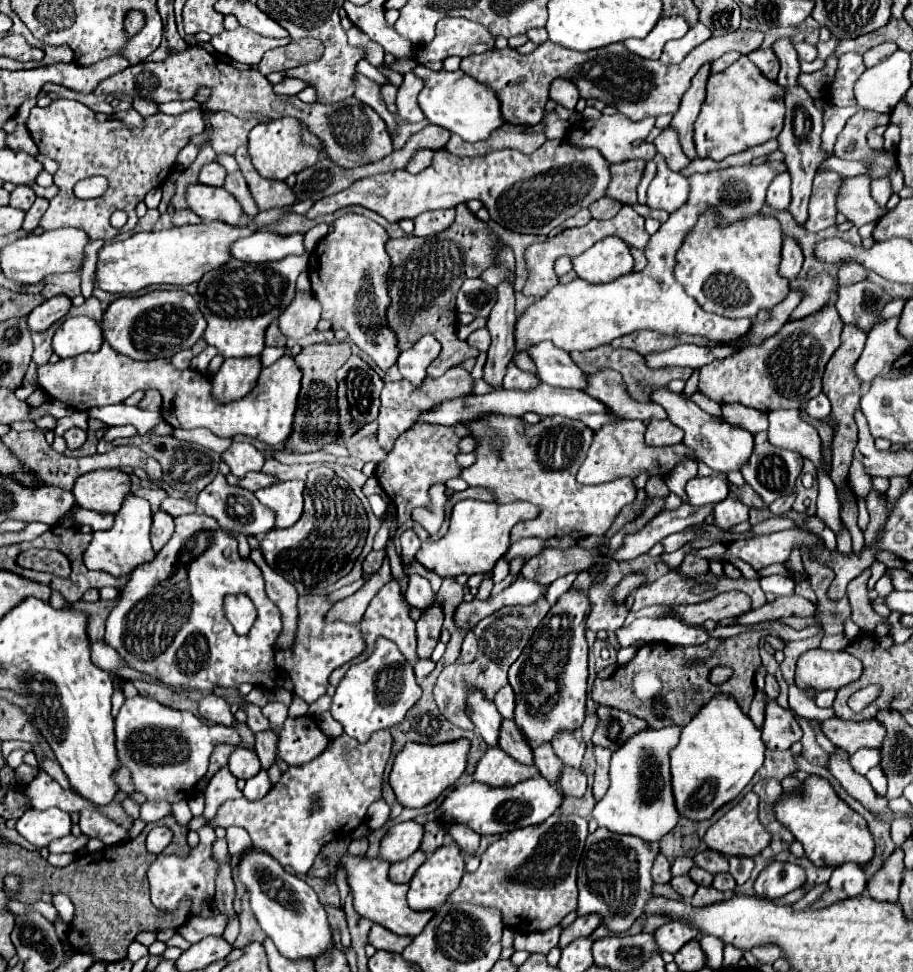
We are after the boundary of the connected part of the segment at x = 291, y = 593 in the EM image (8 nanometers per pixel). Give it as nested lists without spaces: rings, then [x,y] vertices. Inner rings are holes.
[[[260,549],[258,551],[252,551],[250,558],[262,571],[264,581],[266,581],[266,595],[276,603],[276,607],[280,609],[282,617],[284,617],[284,637],[280,639],[280,645],[288,645],[292,635],[294,635],[294,629],[296,629],[296,599],[298,599],[298,593],[294,589],[292,583],[288,583],[282,575],[274,573],[265,559],[263,559]]]

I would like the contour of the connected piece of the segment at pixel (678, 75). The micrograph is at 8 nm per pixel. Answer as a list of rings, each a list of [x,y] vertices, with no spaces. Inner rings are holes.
[[[734,31],[724,37],[710,37],[700,47],[688,53],[688,57],[680,65],[664,65],[652,59],[640,59],[632,55],[624,43],[612,43],[608,47],[592,49],[586,53],[568,51],[552,41],[538,45],[536,51],[528,55],[520,55],[516,49],[490,49],[480,55],[464,57],[460,69],[488,85],[502,103],[502,115],[512,125],[538,125],[544,113],[544,101],[548,99],[548,87],[556,77],[572,79],[580,91],[580,97],[600,99],[606,105],[616,107],[622,115],[632,121],[642,121],[646,117],[674,115],[680,107],[680,99],[684,91],[690,87],[692,77],[704,63],[712,63],[728,51],[750,53],[762,45],[762,35],[758,31]]]

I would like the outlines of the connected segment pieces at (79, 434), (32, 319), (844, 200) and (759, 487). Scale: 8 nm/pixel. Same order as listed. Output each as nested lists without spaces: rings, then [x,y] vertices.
[[[68,429],[66,433],[64,433],[64,439],[66,439],[66,445],[68,445],[68,449],[78,449],[78,447],[82,447],[84,445],[84,441],[86,441],[86,431],[82,431],[82,429]]]
[[[58,295],[58,297],[52,297],[52,299],[44,301],[42,305],[38,305],[28,315],[30,331],[46,331],[52,323],[62,319],[68,313],[70,307],[72,307],[72,303],[70,303],[70,299],[66,295]]]
[[[844,177],[844,185],[838,197],[838,211],[846,215],[854,227],[862,227],[866,223],[878,221],[886,209],[880,207],[870,197],[870,177]]]
[[[762,431],[762,433],[756,433],[754,435],[754,451],[752,451],[748,463],[744,463],[744,465],[746,467],[740,467],[740,473],[744,475],[746,483],[762,497],[762,501],[766,505],[770,505],[778,497],[784,497],[784,495],[792,495],[794,493],[796,479],[798,479],[798,475],[802,471],[802,457],[798,453],[772,447],[768,443],[768,439],[766,439],[766,433]]]

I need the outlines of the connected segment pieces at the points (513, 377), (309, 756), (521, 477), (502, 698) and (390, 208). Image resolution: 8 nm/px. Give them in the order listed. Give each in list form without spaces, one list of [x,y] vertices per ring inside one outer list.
[[[510,363],[508,365],[508,371],[506,371],[506,375],[504,375],[504,389],[532,389],[532,387],[536,387],[536,383],[538,383],[540,379],[536,377],[536,375],[532,375],[532,373],[524,373],[524,371],[520,371],[520,369],[516,369],[516,365],[514,363]]]
[[[298,717],[286,719],[282,725],[278,749],[280,757],[290,767],[300,767],[322,755],[328,745],[328,737],[318,729],[316,719],[312,717]]]
[[[492,415],[488,419],[468,423],[470,435],[478,439],[476,463],[462,471],[462,479],[470,487],[486,487],[496,495],[496,503],[506,501],[530,501],[542,509],[534,521],[518,523],[510,539],[538,537],[548,539],[556,535],[572,535],[582,539],[586,535],[604,535],[612,525],[612,519],[620,513],[620,507],[628,505],[636,497],[631,479],[616,479],[602,485],[580,485],[576,471],[586,457],[592,443],[592,429],[574,419],[544,417],[538,425],[530,427],[520,417]]]
[[[510,685],[502,687],[502,689],[496,693],[494,703],[496,703],[496,707],[498,707],[498,711],[500,711],[500,715],[502,715],[504,719],[512,719],[512,717],[514,717],[514,691],[512,691]]]
[[[560,139],[546,141],[532,155],[524,155],[516,149],[502,149],[482,157],[456,157],[446,149],[440,149],[434,151],[432,165],[418,175],[410,175],[402,169],[360,179],[352,183],[352,187],[316,201],[306,217],[316,219],[348,205],[360,205],[376,211],[390,223],[396,223],[400,219],[414,219],[424,211],[452,209],[470,199],[478,199],[488,209],[490,219],[498,225],[516,233],[548,235],[582,207],[588,207],[606,195],[610,183],[608,167],[610,165],[600,151],[580,151]]]

